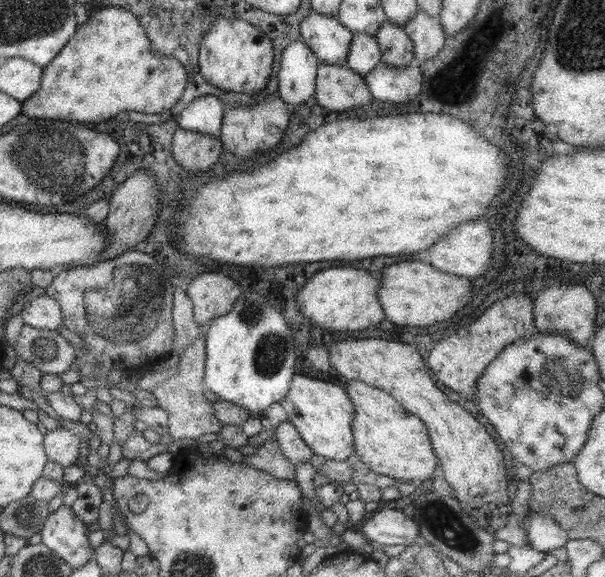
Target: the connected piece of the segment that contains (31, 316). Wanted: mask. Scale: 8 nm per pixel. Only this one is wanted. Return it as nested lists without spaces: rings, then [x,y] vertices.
[[[47,294],[28,301],[21,313],[24,324],[36,329],[58,330],[63,323],[60,305]]]

